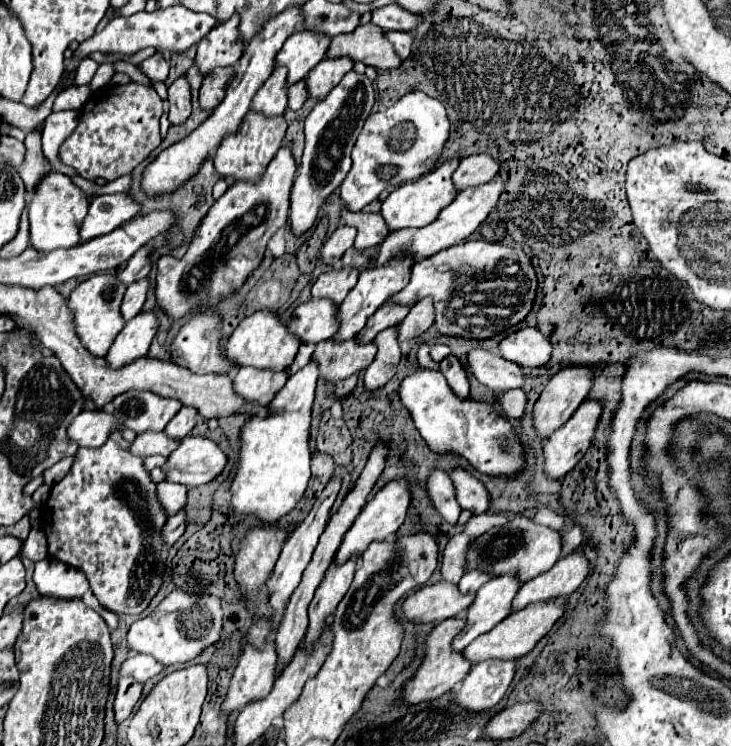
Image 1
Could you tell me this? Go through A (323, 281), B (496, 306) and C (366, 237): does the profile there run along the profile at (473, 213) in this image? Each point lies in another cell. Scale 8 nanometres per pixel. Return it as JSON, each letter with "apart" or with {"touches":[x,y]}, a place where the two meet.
{"A":{"touches":[351,267]},"B":{"touches":[441,250]},"C":{"touches":[371,247]}}

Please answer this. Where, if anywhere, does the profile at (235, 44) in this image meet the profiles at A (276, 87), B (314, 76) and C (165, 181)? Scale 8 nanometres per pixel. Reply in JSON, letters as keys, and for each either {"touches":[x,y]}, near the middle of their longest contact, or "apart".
{"A":"apart","B":"apart","C":{"touches":[241,55]}}

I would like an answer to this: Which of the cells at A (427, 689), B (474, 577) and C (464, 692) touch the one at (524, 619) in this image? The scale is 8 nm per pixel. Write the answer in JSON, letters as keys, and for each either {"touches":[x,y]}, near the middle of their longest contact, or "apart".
{"A":{"touches":[467,658]},"B":"apart","C":{"touches":[495,658]}}

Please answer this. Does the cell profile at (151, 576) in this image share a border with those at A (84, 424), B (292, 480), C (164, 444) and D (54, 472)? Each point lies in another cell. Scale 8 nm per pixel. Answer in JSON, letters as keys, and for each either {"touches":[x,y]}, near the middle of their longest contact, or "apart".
{"A":{"touches":[103,443]},"B":"apart","C":{"touches":[133,453]},"D":{"touches":[65,473]}}

